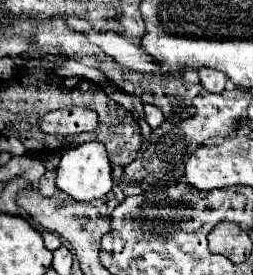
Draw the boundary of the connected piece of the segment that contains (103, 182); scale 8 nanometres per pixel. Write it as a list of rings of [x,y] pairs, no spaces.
[[[85,142],[77,148],[65,150],[57,168],[57,188],[81,202],[105,198],[113,188],[113,172],[105,146],[101,146],[101,142]]]

